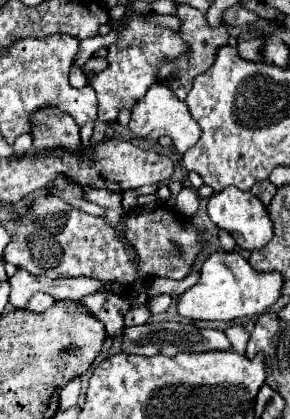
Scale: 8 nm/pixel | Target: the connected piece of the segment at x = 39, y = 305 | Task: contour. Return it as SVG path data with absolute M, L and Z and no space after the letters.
M35 294L35 296L29 300L29 304L25 306L25 310L43 312L43 310L47 310L51 304L53 304L53 296L51 296L51 294Z

